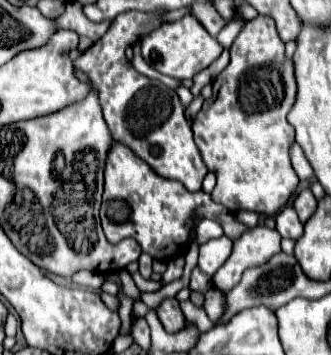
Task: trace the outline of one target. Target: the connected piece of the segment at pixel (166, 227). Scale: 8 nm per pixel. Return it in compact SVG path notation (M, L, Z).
M114 143L110 147L110 155L106 157L104 167L104 197L100 209L102 229L110 243L132 237L140 243L144 253L152 255L154 259L168 261L184 251L196 213L202 219L208 217L218 221L230 239L238 239L248 229L236 221L236 217L230 215L226 207L214 203L210 195L202 191L190 193L182 187L182 183L160 177L148 163L142 163L142 159L138 159L130 147L122 147L122 143Z

